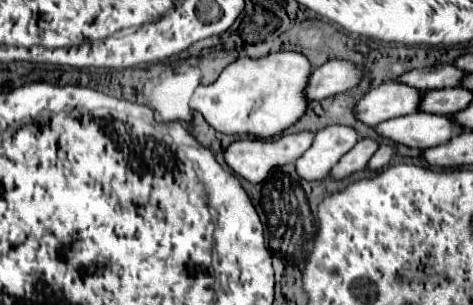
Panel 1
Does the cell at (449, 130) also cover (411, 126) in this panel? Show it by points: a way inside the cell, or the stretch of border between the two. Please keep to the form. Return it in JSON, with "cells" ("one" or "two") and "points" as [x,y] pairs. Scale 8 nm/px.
{"cells":"one","points":[[430,133]]}

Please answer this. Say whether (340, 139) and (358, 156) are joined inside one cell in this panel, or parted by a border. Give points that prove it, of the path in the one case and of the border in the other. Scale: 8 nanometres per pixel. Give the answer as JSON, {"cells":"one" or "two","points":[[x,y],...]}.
{"cells":"two","points":[[327,177],[329,171],[341,160],[341,157],[343,157],[345,153],[348,153],[358,143],[358,140],[360,140]]}

